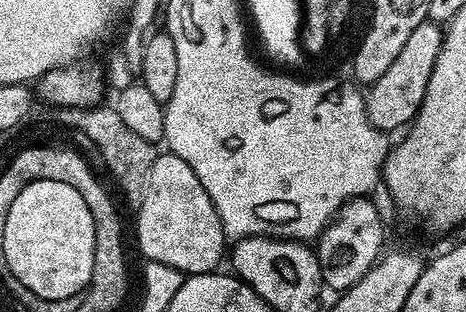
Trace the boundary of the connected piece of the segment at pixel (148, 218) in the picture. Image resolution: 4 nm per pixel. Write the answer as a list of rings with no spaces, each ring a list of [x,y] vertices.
[[[170,153],[156,154],[153,169],[147,178],[147,191],[137,211],[139,220],[135,223],[135,231],[139,234],[139,247],[143,250],[144,260],[173,265],[173,269],[183,272],[184,276],[214,272],[222,259],[224,262],[223,222],[219,220],[205,185],[197,173],[181,161],[181,157]]]

